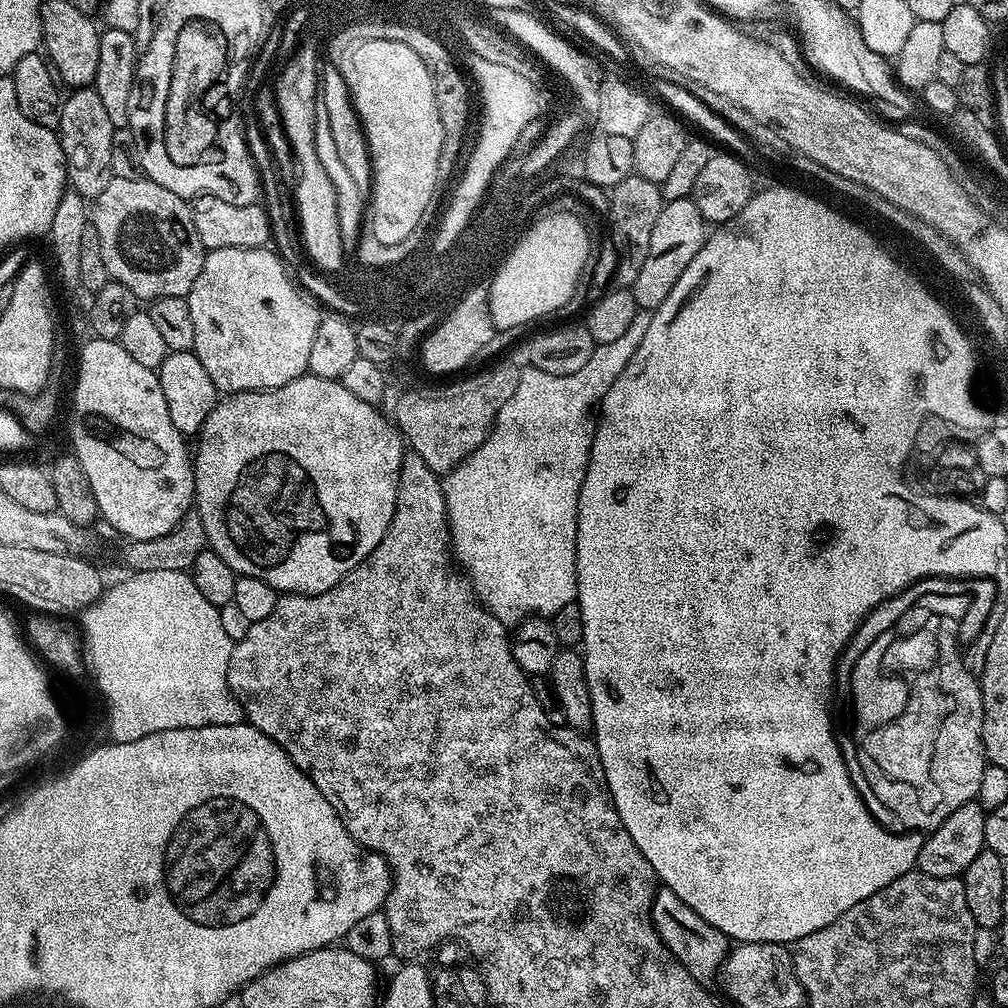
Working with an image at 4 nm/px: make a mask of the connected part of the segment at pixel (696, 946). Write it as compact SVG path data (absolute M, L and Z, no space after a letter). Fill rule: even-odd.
M663 886L657 887L652 898L652 924L670 954L674 954L674 958L678 958L678 962L690 970L693 978L701 982L717 979L730 951L730 941L722 934L722 930L718 930L718 926L710 926L710 922L706 922L702 914L690 910L690 906L686 906L686 902L682 902L674 890Z

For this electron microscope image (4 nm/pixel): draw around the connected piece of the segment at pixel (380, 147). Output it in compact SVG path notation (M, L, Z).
M361 41L355 47L348 48L348 52L344 53L343 59L340 61L340 67L337 68L341 72L342 78L345 79L352 104L360 117L360 126L363 128L364 137L368 143L368 153L371 156L370 231L373 238L380 244L399 241L408 236L413 231L413 227L417 226L418 222L422 222L424 211L437 195L434 190L434 181L436 181L436 159L442 154L442 142L444 141L442 138L442 118L438 118L432 76L426 70L424 61L423 55L414 54L414 50L410 50L410 46L402 46L402 42Z

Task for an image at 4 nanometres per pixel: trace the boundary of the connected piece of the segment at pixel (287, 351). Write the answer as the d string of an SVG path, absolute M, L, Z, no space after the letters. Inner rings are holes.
M267 247L211 249L204 257L202 274L188 291L194 321L192 351L206 366L217 393L264 392L308 372L310 345L322 312L292 285L277 253L268 251Z

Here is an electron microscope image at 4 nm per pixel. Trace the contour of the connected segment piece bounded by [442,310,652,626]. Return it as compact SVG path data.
M648 310L637 311L634 322L620 335L615 342L597 344L596 349L590 354L586 366L574 370L574 374L546 374L546 370L538 370L531 366L525 367L518 378L518 390L506 401L506 406L498 410L496 422L492 426L488 437L473 450L470 455L451 472L443 477L445 506L448 508L448 527L451 528L451 555L455 563L466 573L469 583L476 592L477 599L488 611L494 613L505 626L515 626L521 620L532 617L551 618L562 606L573 603L576 598L576 523L578 522L578 494L582 482L586 478L588 459L592 449L592 439L596 433L598 419L598 405L604 399L606 390L614 386L618 374L626 370L626 362L634 358L634 350L638 350L638 342L646 334L646 326L650 326L652 312Z

